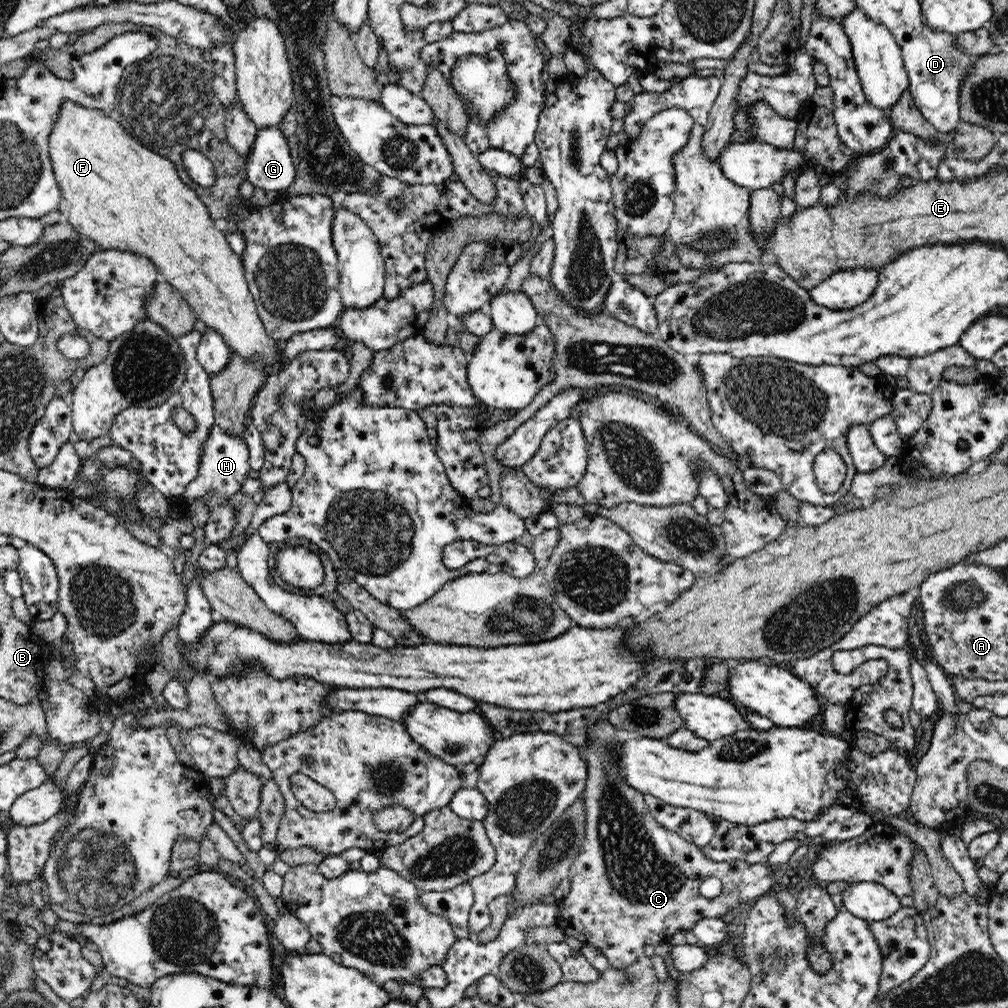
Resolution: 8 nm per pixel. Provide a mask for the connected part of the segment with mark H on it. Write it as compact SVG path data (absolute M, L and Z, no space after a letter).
M214 424L203 442L198 476L188 483L185 492L179 496L181 503L189 507L192 502L203 498L210 511L220 504L228 504L230 496L242 490L242 484L249 478L250 469L248 445L244 438L240 435L230 435Z

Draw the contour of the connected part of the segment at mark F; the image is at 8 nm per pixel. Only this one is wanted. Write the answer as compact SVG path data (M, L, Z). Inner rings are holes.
M70 100L61 106L60 116L50 131L49 157L60 188L58 209L62 220L70 223L81 237L98 243L103 249L130 251L148 257L159 272L159 278L180 292L206 326L222 335L231 351L248 361L262 361L264 367L280 362L283 343L266 333L244 276L241 255L230 248L222 225L211 219L198 194L182 183L174 163L142 146L102 110Z

